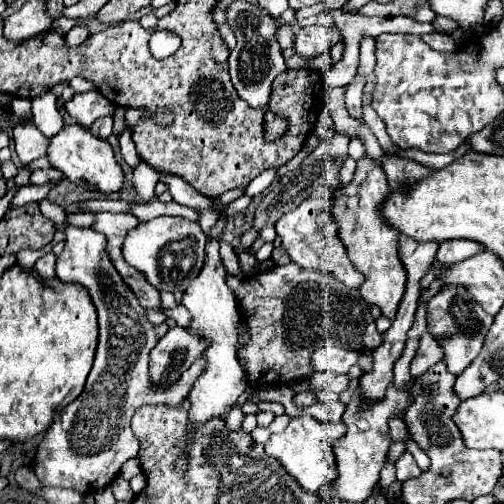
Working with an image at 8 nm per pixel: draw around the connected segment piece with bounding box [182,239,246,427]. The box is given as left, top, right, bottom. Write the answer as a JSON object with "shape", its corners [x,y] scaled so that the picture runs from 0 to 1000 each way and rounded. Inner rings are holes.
{"shape":[[[417,474],[409,482],[405,530],[401,530],[397,546],[373,565],[373,573],[365,577],[365,589],[361,589],[361,605],[381,621],[377,657],[421,677],[421,685],[401,704],[409,716],[409,732],[385,756],[381,776],[377,776],[377,800],[381,800],[377,804],[377,847],[401,843],[421,827],[444,827],[456,815],[460,800],[468,800],[472,788],[488,772],[488,744],[468,708],[476,621],[468,609],[464,581],[448,565],[448,534],[444,534],[433,494],[437,494],[433,478]]]}

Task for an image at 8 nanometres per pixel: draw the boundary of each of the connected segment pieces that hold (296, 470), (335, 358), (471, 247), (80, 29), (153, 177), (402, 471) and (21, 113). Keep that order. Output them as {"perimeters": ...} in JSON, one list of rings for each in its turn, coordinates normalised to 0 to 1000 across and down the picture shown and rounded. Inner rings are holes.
{"perimeters":[[[[599,823],[599,827],[575,831],[571,847],[560,859],[536,863],[524,891],[532,903],[540,903],[544,911],[552,911],[560,919],[560,927],[595,958],[595,966],[603,974],[627,978],[647,954],[659,954],[663,946],[671,946],[671,938],[667,938],[671,931],[667,931],[667,915],[663,915],[663,879],[683,859],[687,859],[683,839],[643,839],[623,827]]],[[[635,688],[619,700],[619,736],[623,740],[690,740],[706,724],[714,700],[675,700],[667,688]]],[[[877,478],[865,502],[865,518],[881,526],[897,526],[905,518],[921,518],[944,502],[952,502],[960,490],[944,478]]],[[[151,50],[143,62],[135,62],[131,85],[135,85],[135,93],[151,93],[151,89],[159,89],[175,69],[179,69],[179,62],[175,62],[171,50]]],[[[278,323],[278,327],[266,335],[266,371],[270,371],[270,383],[274,383],[286,399],[306,395],[306,371],[310,371],[313,359],[317,359],[313,339],[306,339],[294,323]]],[[[810,895],[786,915],[786,950],[790,950],[794,958],[802,958],[802,954],[810,954],[810,950],[821,950],[821,946],[829,946],[833,938],[837,938],[833,927],[825,923],[821,907],[817,907]]],[[[28,196],[20,216],[32,232],[56,232],[60,228],[60,196]]]]}

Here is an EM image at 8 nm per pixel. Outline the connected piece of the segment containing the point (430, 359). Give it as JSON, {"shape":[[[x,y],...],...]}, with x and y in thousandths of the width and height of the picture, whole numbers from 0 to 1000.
{"shape":[[[841,661],[837,673],[833,673],[833,688],[825,696],[825,708],[813,724],[813,744],[833,748],[845,732],[853,732],[853,724],[861,724],[877,712],[881,712],[881,696],[869,685],[869,677],[853,661]]]}

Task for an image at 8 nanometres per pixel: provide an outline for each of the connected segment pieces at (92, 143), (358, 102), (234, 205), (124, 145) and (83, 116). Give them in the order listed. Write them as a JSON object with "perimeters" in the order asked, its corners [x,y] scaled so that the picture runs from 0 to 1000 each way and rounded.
{"perimeters":[[[[131,248],[115,268],[107,268],[99,276],[95,315],[107,335],[123,339],[127,351],[151,367],[167,363],[187,375],[198,375],[210,387],[238,379],[246,367],[246,339],[234,327],[218,284],[187,272],[175,256],[167,256],[159,248]]],[[[706,149],[687,169],[687,216],[702,236],[718,236],[718,177],[726,169],[722,149]]],[[[484,387],[484,391],[476,391],[476,395],[468,395],[468,399],[460,399],[440,423],[448,423],[448,427],[472,427],[472,423],[480,423],[492,407],[500,403],[500,391],[496,387]]],[[[250,260],[250,264],[238,272],[238,300],[242,300],[246,319],[250,319],[262,335],[270,331],[270,319],[282,319],[278,308],[270,304],[270,292],[266,292],[266,280],[262,280],[258,260]]],[[[151,185],[143,200],[131,204],[131,220],[159,248],[179,252],[194,232],[226,228],[226,208],[202,192],[202,185]]]]}

